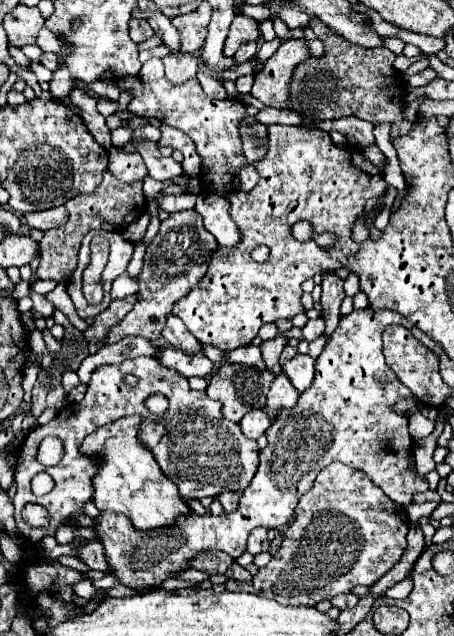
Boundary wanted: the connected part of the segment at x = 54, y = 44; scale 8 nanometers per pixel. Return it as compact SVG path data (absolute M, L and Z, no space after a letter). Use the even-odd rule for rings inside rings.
M42 28L42 30L38 32L36 44L38 44L44 52L52 52L52 54L58 54L58 52L60 52L58 38L56 38L56 34L54 34L52 30L48 30L48 28Z

